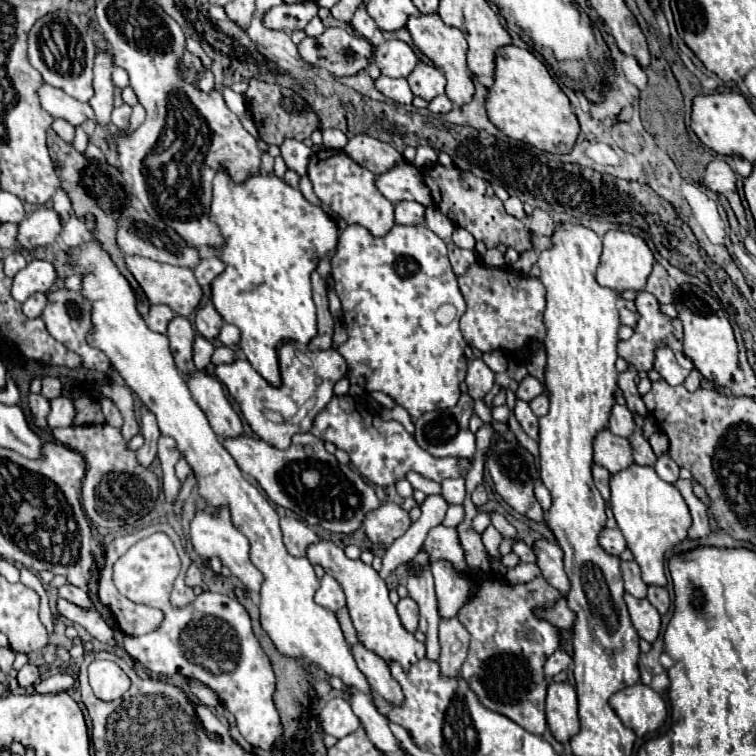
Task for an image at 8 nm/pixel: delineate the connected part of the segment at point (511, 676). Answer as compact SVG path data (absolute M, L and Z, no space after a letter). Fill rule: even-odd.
M491 575L477 581L471 599L457 615L471 633L469 655L461 667L463 679L467 679L487 709L507 715L533 735L543 735L547 731L547 683L543 677L543 665L559 647L559 629L547 621L537 621L533 609L551 605L559 595L561 593L543 577L523 585L511 585L505 577L499 581L499 575Z

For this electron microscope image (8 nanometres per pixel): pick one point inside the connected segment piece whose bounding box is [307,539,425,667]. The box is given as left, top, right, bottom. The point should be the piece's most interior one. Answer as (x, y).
(374, 617)

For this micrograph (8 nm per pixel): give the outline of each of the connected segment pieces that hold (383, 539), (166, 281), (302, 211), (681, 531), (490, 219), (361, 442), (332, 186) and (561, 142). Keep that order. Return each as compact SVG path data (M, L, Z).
M381 503L375 511L369 511L363 519L365 535L373 543L381 545L391 545L395 539L399 539L407 527L411 525L411 519L407 511L403 511L395 503Z
M139 255L125 257L125 263L127 263L127 269L133 273L133 277L137 279L137 283L141 285L141 289L145 291L145 295L147 295L151 305L168 305L175 314L185 317L195 313L195 309L199 307L199 303L203 299L203 289L197 283L197 279L195 279L191 269L159 263L159 261L147 259L147 257L139 257Z
M219 173L213 179L211 219L225 237L221 259L227 263L227 269L211 283L211 301L227 323L239 327L239 347L245 359L267 383L279 387L281 373L275 349L287 341L307 347L317 335L309 275L317 269L317 257L333 255L339 237L337 223L329 211L311 205L301 191L265 173L241 185Z
M629 465L619 473L611 475L611 509L617 521L617 527L623 531L627 547L631 549L635 561L641 567L641 577L647 585L665 587L665 551L673 549L679 541L687 539L687 531L691 527L691 515L687 511L687 503L681 497L679 489L667 481L663 481L651 465Z
M437 163L423 173L423 179L431 189L435 205L451 219L453 225L467 229L477 241L483 241L487 247L503 243L505 247L515 247L519 253L531 249L531 231L525 227L525 223L505 213L503 201L497 197L489 197L485 191L487 183L475 177L471 171L459 171L457 167L447 169Z
M333 395L323 411L317 413L309 429L317 439L333 443L337 449L347 451L351 463L357 471L371 483L387 487L405 479L409 471L415 471L427 479L441 483L447 477L463 477L471 469L469 459L445 457L437 459L417 445L417 441L407 433L407 429L397 421L385 421L377 411L369 411L363 403L357 403L351 395Z
M325 151L315 153L309 163L309 179L313 183L315 195L321 199L321 203L343 217L349 225L359 223L367 227L375 237L387 235L391 227L395 225L395 213L393 203L387 201L379 191L375 191L375 175L359 163L355 163L351 157L347 157L343 151Z
M503 45L495 53L495 81L487 89L485 111L501 133L547 153L567 153L579 135L579 121L567 95L533 53L515 45Z

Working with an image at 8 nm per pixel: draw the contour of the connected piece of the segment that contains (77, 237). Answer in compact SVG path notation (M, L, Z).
M91 213L85 215L85 219L79 219L75 215L71 215L69 223L63 227L61 231L61 241L67 245L67 247L75 247L75 243L81 243L83 241L83 235L89 235L93 233L95 229L95 217Z

